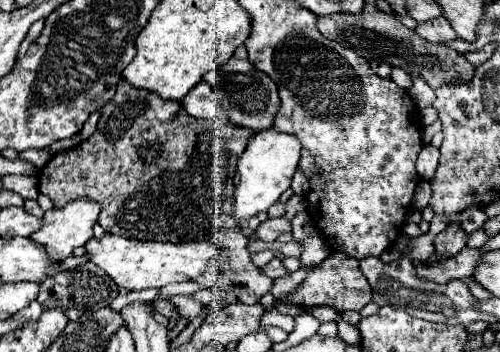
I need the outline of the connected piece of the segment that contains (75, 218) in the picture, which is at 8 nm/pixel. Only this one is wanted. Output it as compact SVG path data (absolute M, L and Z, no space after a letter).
M81 197L69 201L65 207L49 209L43 215L45 225L31 237L45 245L53 257L69 257L75 247L85 245L93 237L101 205L93 199Z

